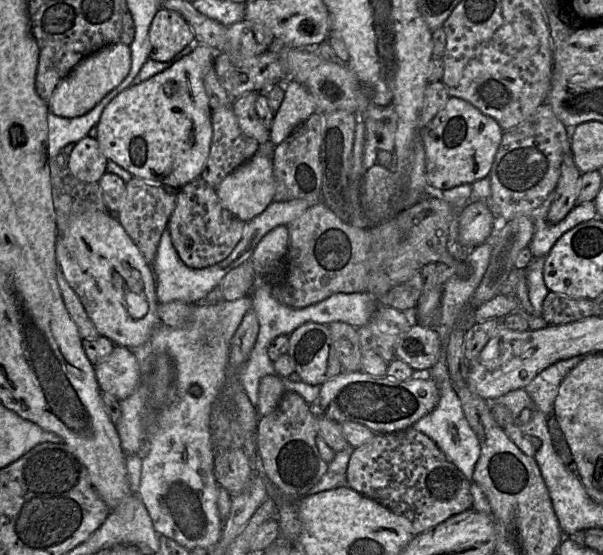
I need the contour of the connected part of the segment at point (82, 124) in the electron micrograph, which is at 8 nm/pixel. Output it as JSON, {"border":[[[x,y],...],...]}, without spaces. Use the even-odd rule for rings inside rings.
{"border":[[[114,88],[114,89],[113,89],[111,92],[109,92],[91,111],[89,111],[88,113],[86,113],[86,114],[84,114],[84,115],[82,115],[82,116],[79,116],[79,117],[65,118],[65,117],[57,116],[57,115],[55,115],[55,114],[53,114],[53,113],[50,112],[49,115],[48,115],[48,145],[47,145],[48,157],[50,158],[50,157],[53,157],[53,156],[57,155],[57,154],[61,151],[61,149],[64,148],[66,145],[68,145],[68,144],[70,144],[70,143],[76,143],[76,142],[78,142],[79,140],[81,140],[82,138],[87,137],[87,136],[88,136],[88,133],[89,133],[90,130],[91,130],[91,128],[96,127],[96,125],[98,124],[99,119],[100,119],[100,117],[101,117],[101,114],[102,114],[104,108],[105,108],[105,107],[109,104],[109,102],[110,102],[114,97],[116,97],[121,91],[123,91],[123,89],[118,92],[118,89],[117,89],[117,88]]]}

